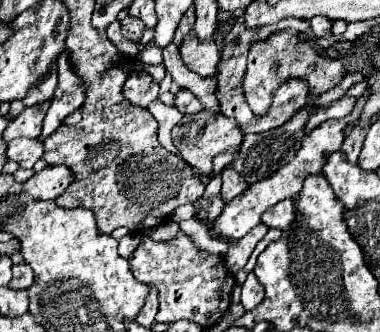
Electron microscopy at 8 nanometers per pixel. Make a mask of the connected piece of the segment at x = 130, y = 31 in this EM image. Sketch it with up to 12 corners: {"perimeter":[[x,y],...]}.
{"perimeter":[[126,17],[120,21],[122,35],[140,43],[144,23],[138,17]]}

